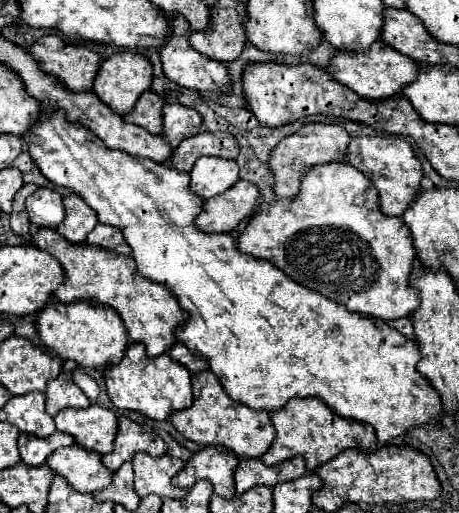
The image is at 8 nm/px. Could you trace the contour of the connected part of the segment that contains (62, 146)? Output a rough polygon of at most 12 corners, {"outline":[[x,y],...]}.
{"outline":[[43,111],[49,181],[121,229],[233,401],[431,421],[415,341],[201,233],[187,173]]}

